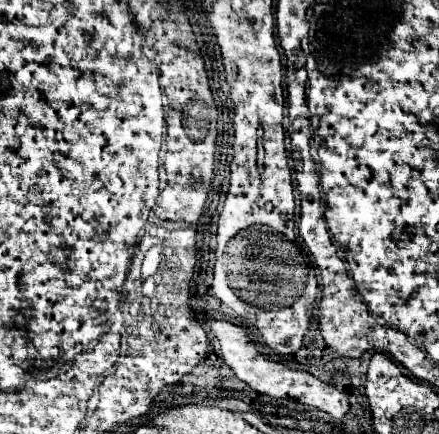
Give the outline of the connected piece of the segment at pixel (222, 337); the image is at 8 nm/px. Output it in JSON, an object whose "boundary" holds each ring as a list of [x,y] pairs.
{"boundary":[[[214,320],[211,322],[211,330],[214,332],[216,338],[220,343],[221,356],[224,358],[224,362],[234,370],[234,374],[246,382],[252,390],[256,392],[262,392],[266,396],[274,396],[274,398],[284,398],[284,396],[290,396],[290,376],[294,370],[290,368],[278,368],[276,362],[270,362],[268,358],[264,358],[262,354],[258,354],[258,350],[252,346],[252,340],[248,338],[246,330],[240,326],[234,326],[234,324],[225,320]]]}

